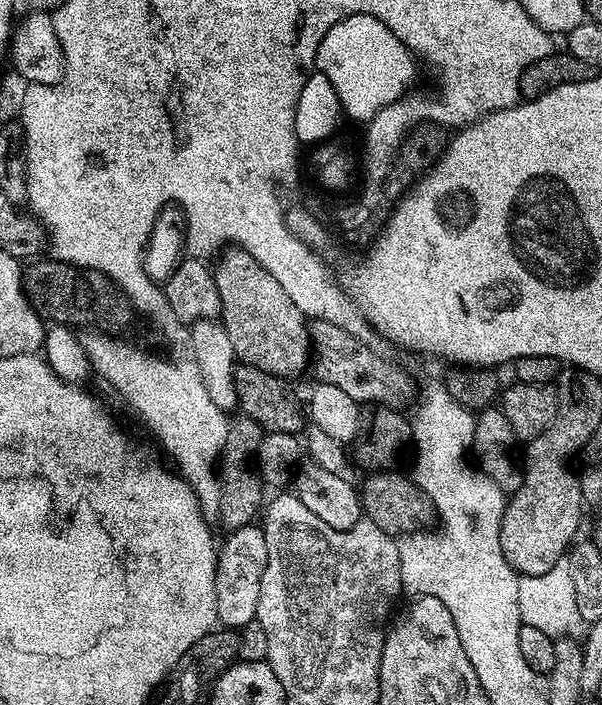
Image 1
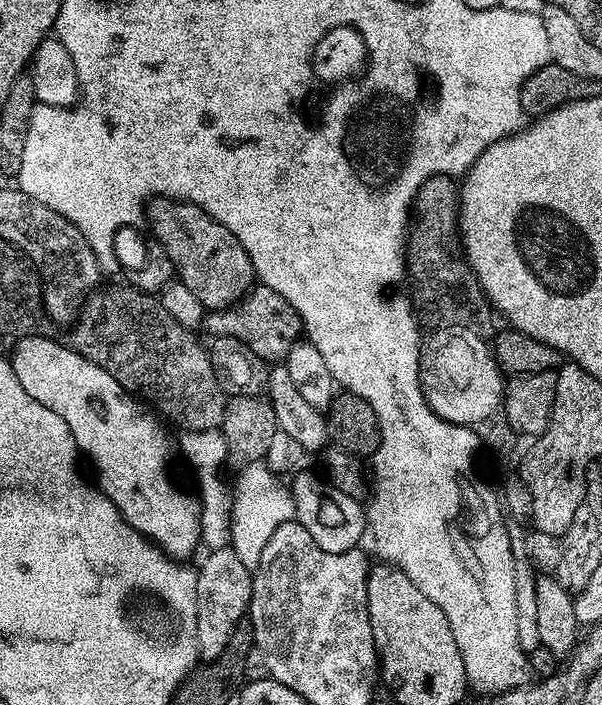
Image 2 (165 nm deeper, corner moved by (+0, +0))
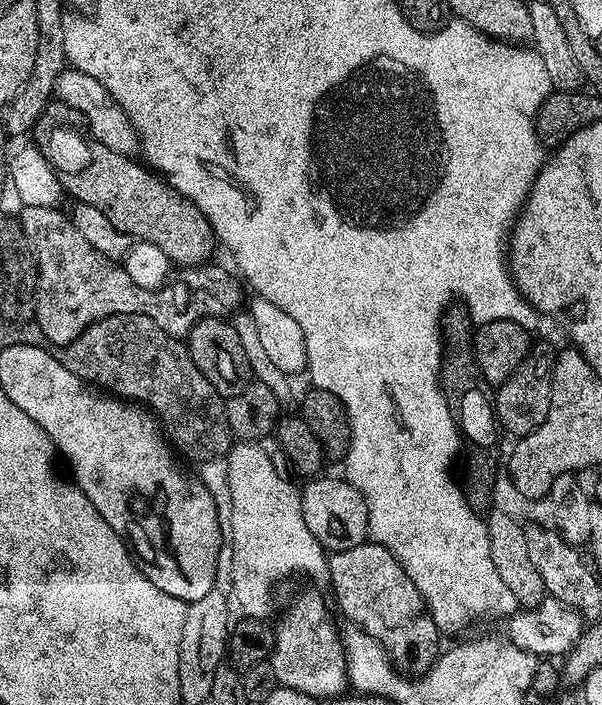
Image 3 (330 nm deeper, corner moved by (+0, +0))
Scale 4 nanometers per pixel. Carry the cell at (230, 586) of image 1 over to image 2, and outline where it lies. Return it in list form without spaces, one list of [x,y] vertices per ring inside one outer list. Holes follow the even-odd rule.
[[[231,547],[205,555],[204,565],[199,565],[198,578],[198,650],[199,659],[219,661],[232,637],[238,622],[245,619],[252,602],[253,573],[238,558]]]

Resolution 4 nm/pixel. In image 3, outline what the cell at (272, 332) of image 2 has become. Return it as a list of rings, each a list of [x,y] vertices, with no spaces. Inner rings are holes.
[[[30,206],[29,208],[21,207],[19,211],[19,224],[25,232],[33,255],[36,256],[35,319],[40,328],[41,337],[45,341],[48,339],[49,345],[65,346],[77,339],[84,328],[110,315],[146,315],[147,318],[152,318],[166,334],[184,338],[196,325],[196,321],[207,316],[228,318],[241,307],[240,299],[243,298],[245,292],[241,281],[235,275],[232,277],[230,273],[223,272],[220,268],[211,268],[213,266],[211,263],[181,267],[177,271],[180,273],[177,276],[175,273],[160,288],[143,288],[134,283],[130,274],[126,274],[124,267],[117,261],[98,254],[98,250],[94,250],[94,246],[90,246],[90,242],[86,242],[86,238],[78,234],[71,219],[65,213],[64,216],[60,213],[59,207]]]

